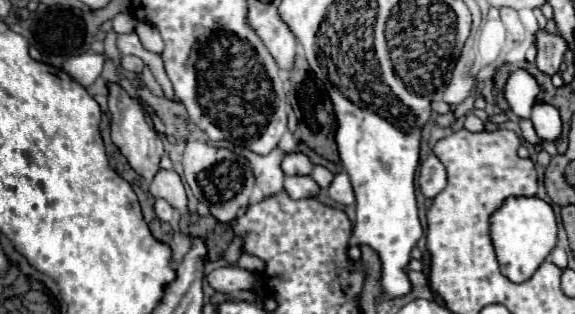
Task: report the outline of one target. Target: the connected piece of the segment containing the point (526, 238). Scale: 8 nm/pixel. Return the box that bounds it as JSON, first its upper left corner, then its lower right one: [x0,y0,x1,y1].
[490,196,556,284]

